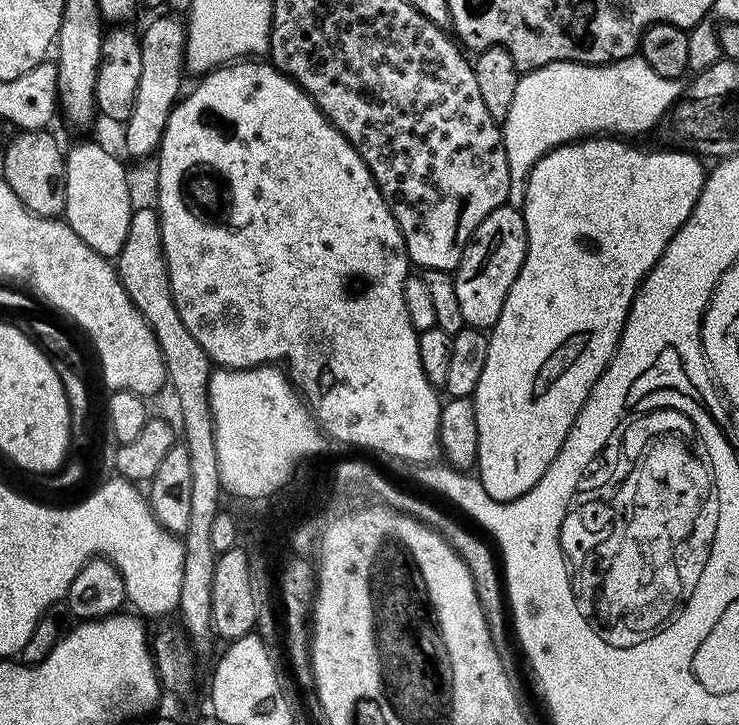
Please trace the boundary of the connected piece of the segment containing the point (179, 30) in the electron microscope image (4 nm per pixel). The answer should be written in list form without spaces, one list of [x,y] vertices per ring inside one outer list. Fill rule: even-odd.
[[[167,14],[152,20],[140,36],[142,46],[142,75],[138,77],[138,95],[134,98],[134,110],[123,125],[124,148],[132,156],[148,156],[157,151],[166,130],[166,122],[172,109],[181,99],[180,83],[186,77],[184,47],[188,41],[185,21],[179,15]]]

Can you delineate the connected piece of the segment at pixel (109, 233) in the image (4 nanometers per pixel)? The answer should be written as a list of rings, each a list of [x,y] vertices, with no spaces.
[[[76,144],[66,152],[64,185],[64,216],[74,234],[98,254],[109,258],[119,256],[134,211],[132,192],[128,189],[128,172],[123,162],[100,144]]]

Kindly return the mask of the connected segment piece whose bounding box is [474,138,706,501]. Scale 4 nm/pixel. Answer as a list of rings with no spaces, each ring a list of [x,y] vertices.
[[[581,138],[547,152],[528,175],[528,189],[522,209],[528,231],[526,262],[518,278],[514,278],[514,286],[510,286],[510,294],[506,298],[506,306],[502,306],[498,322],[490,330],[486,366],[482,369],[482,378],[478,378],[474,393],[478,430],[475,467],[480,470],[480,487],[486,490],[486,494],[490,494],[490,498],[503,501],[518,498],[534,487],[542,474],[546,474],[546,466],[550,466],[550,462],[554,462],[554,454],[562,450],[562,442],[566,442],[566,434],[570,434],[570,426],[574,426],[574,418],[578,418],[578,410],[582,410],[594,382],[602,378],[612,355],[616,353],[628,311],[634,302],[636,291],[640,289],[641,280],[660,261],[670,238],[674,238],[686,218],[690,218],[702,194],[706,168],[700,165],[703,164],[701,157],[672,146],[663,147],[639,148],[636,142],[629,142],[624,138]]]

